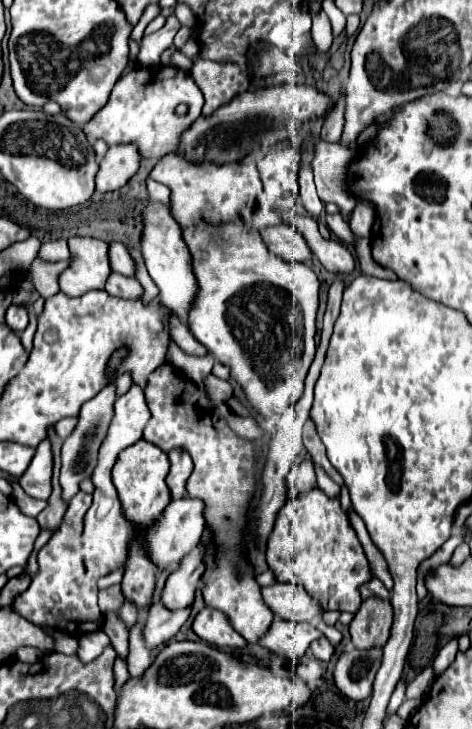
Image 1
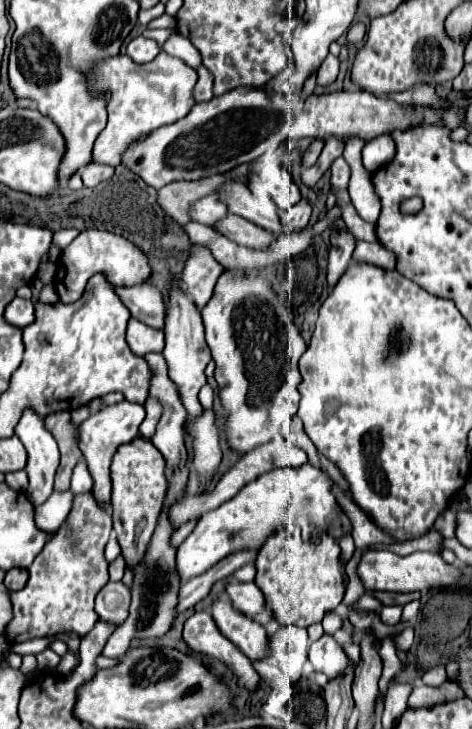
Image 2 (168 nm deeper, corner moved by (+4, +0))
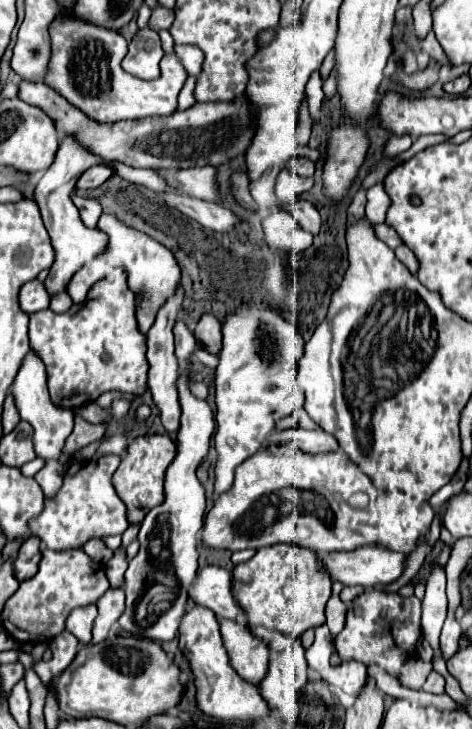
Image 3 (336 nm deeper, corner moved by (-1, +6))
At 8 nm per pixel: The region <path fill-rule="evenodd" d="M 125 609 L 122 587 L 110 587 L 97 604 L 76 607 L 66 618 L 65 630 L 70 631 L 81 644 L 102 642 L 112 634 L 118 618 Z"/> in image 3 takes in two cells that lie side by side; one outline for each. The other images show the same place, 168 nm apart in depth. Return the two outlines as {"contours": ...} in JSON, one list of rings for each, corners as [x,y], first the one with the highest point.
{"contours":[[[[110,587],[106,593],[98,599],[97,617],[92,628],[92,642],[102,642],[112,634],[112,625],[116,627],[118,618],[125,609],[125,592],[122,587]]],[[[95,604],[76,607],[66,618],[65,630],[70,631],[81,644],[92,640],[92,628],[97,617]]]]}

